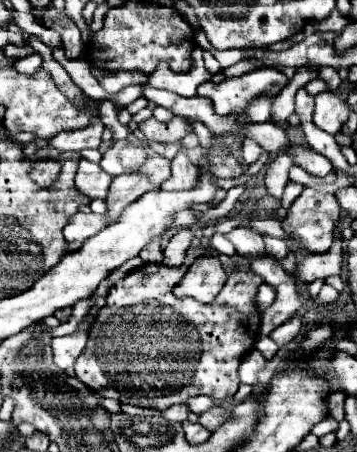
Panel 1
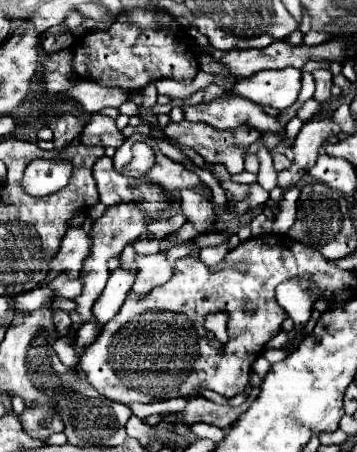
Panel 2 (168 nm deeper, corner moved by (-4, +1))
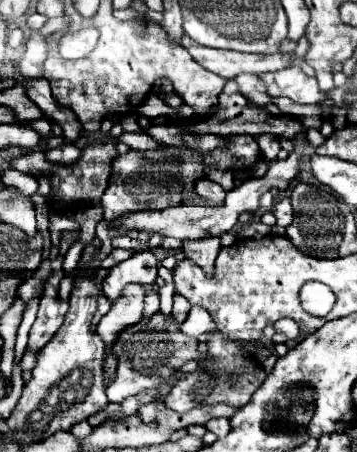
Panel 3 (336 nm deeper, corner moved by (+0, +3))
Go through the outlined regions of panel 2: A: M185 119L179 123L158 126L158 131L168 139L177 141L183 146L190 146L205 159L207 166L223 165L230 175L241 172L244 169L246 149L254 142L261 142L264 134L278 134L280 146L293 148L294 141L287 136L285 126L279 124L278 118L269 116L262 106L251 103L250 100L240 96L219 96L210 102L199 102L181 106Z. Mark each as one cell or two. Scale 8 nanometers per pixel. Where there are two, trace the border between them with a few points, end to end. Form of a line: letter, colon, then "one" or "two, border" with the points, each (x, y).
A: two, border (184, 119), (208, 123), (220, 130), (253, 129), (261, 135)

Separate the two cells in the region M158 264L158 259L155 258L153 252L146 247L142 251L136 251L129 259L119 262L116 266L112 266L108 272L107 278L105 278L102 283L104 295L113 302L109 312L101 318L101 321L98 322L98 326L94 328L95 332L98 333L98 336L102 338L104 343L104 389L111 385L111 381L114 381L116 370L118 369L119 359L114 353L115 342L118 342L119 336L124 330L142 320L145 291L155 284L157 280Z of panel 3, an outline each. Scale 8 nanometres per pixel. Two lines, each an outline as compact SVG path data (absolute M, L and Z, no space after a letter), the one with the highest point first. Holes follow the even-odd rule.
M147 247L136 251L129 259L112 266L102 283L104 295L114 301L127 284L142 284L150 288L157 280L158 259Z
M127 284L112 303L109 312L101 318L94 328L104 343L103 386L111 385L118 369L118 356L114 353L115 342L124 330L142 320L146 287L142 284Z

